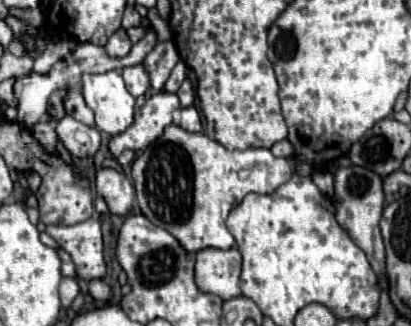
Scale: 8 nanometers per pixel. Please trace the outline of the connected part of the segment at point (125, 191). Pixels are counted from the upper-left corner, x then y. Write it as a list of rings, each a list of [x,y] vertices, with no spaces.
[[[100,169],[96,175],[96,191],[104,197],[110,213],[126,217],[134,205],[134,187],[124,173]]]

